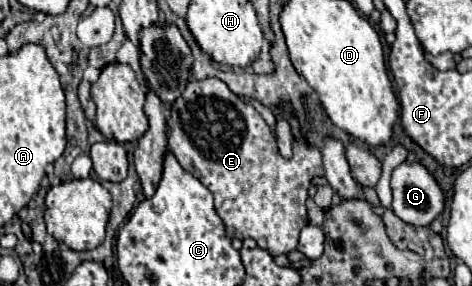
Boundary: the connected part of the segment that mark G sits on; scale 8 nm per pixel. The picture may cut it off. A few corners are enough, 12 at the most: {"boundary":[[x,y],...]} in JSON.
{"boundary":[[419,162],[391,174],[393,212],[429,226],[445,208],[439,184]]}

